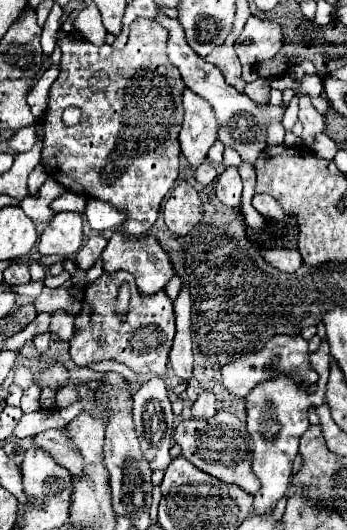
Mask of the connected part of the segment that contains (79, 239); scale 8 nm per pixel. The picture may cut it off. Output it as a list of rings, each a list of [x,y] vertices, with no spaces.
[[[57,212],[47,224],[39,238],[41,254],[73,256],[83,244],[83,214],[79,212]]]

